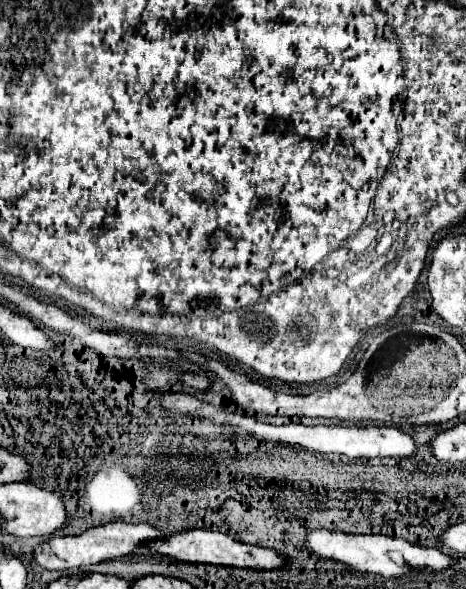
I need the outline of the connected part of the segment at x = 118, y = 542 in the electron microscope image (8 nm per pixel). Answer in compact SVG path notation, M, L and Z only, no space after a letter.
M112 521L106 525L98 525L98 527L90 527L88 531L80 533L80 535L52 535L48 541L36 545L32 557L38 565L46 567L46 569L72 569L72 567L86 567L92 563L100 563L100 561L108 561L108 559L116 559L128 553L134 553L136 547L140 547L142 541L148 539L156 539L162 537L164 533L154 529L152 525L146 523L122 523L122 521Z

